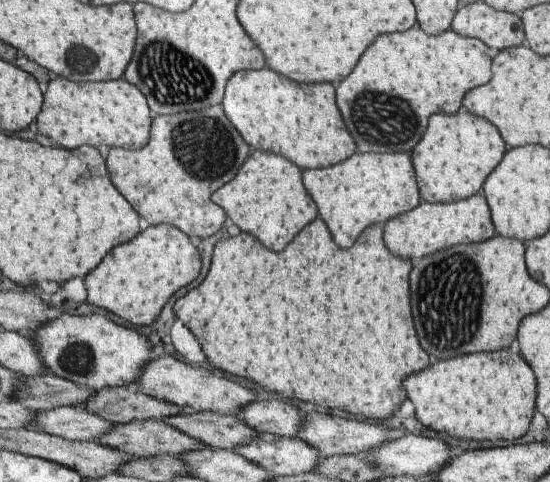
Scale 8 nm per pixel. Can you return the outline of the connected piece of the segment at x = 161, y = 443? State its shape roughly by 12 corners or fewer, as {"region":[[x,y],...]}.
{"region":[[162,420],[116,423],[92,440],[135,458],[205,445]]}

